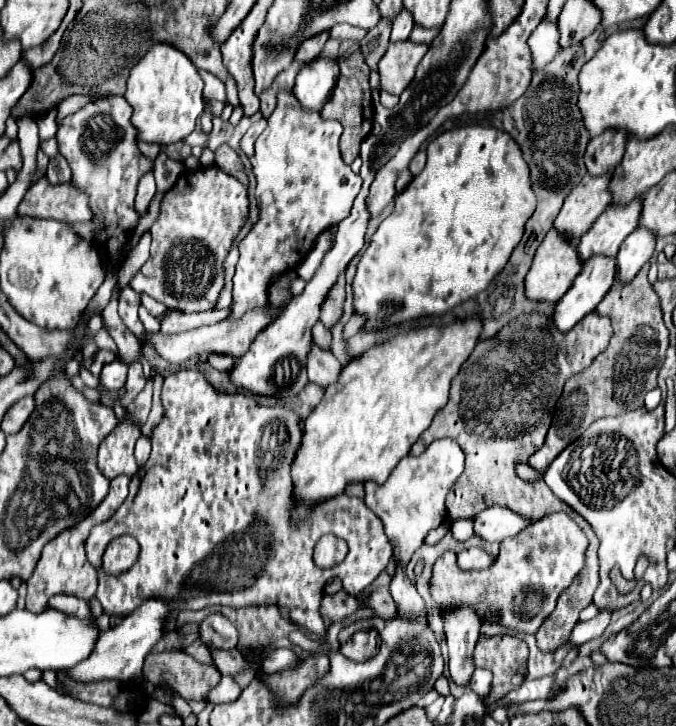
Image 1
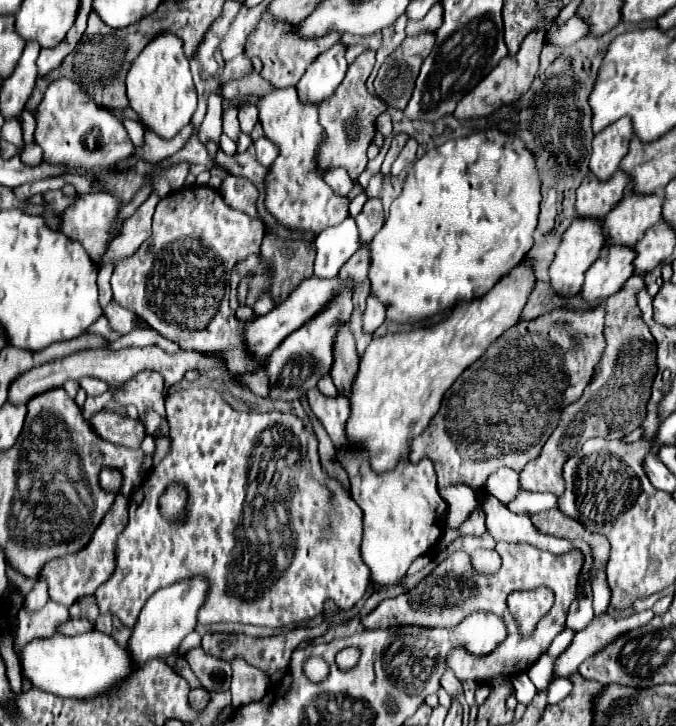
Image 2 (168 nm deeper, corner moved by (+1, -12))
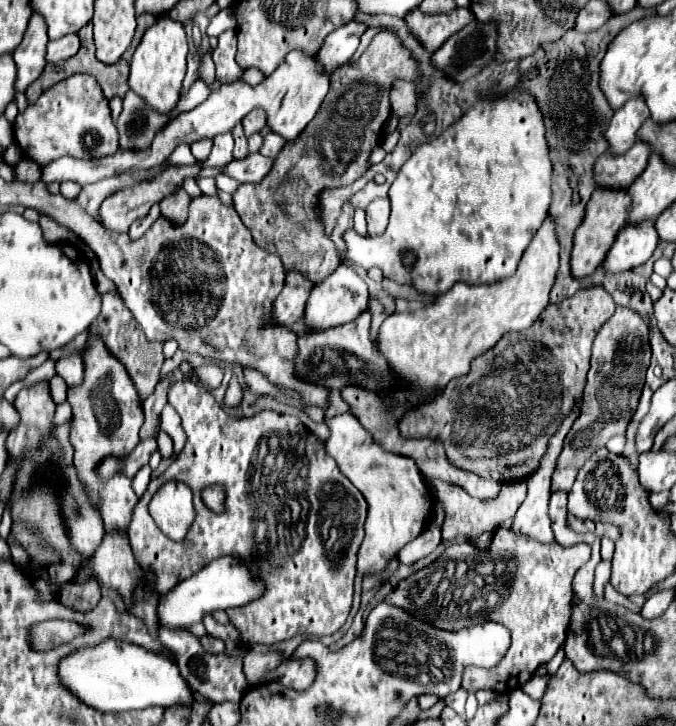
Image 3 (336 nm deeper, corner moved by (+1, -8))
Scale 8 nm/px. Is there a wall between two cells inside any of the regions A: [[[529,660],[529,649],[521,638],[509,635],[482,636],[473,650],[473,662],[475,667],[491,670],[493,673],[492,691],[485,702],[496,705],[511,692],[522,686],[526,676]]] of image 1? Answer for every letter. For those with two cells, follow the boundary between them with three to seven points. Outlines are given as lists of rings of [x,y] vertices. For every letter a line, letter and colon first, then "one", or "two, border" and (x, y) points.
A: one

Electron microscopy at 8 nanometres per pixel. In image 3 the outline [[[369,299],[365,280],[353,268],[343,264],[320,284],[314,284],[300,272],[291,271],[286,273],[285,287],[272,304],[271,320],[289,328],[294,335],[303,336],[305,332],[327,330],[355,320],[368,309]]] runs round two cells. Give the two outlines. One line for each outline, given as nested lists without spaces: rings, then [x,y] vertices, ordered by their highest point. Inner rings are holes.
[[[339,265],[332,274],[327,276],[320,284],[314,284],[309,293],[308,300],[304,308],[304,331],[315,332],[327,330],[351,320],[355,320],[361,312],[368,309],[370,294],[365,280],[353,270],[345,265]]]
[[[300,272],[286,273],[285,287],[272,304],[271,320],[289,328],[294,335],[305,335],[304,308],[313,286],[314,283]]]

